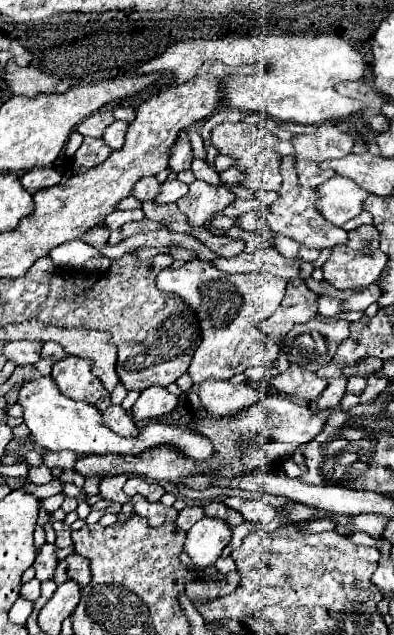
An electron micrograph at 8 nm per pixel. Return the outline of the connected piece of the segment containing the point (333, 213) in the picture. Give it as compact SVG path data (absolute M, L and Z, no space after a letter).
M334 176L318 186L320 200L318 210L326 220L330 220L336 226L346 224L348 220L356 218L362 212L362 202L366 196L370 196L366 190L358 188L350 178Z

